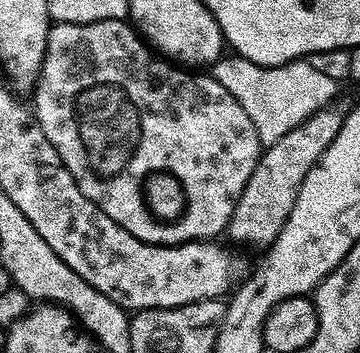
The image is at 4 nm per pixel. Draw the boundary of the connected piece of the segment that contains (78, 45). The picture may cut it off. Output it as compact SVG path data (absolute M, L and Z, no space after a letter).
M123 19L114 21L94 21L86 25L73 23L57 23L48 28L48 44L44 54L44 65L40 70L40 77L34 88L34 114L40 123L42 133L46 133L46 141L58 149L58 157L70 169L78 189L106 213L126 233L138 237L144 243L157 243L160 247L173 247L179 243L195 243L197 241L212 241L225 234L235 205L246 188L250 175L254 173L262 152L262 144L254 129L254 121L246 114L246 109L218 85L208 73L193 73L180 65L173 65L169 60L161 57L153 48L140 38L135 27Z

